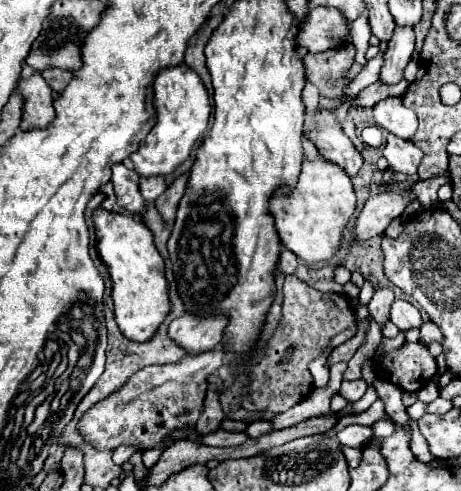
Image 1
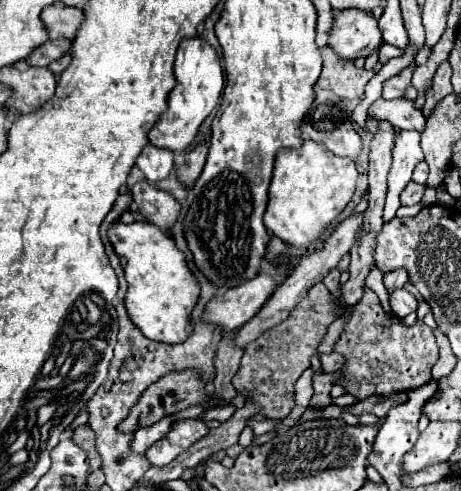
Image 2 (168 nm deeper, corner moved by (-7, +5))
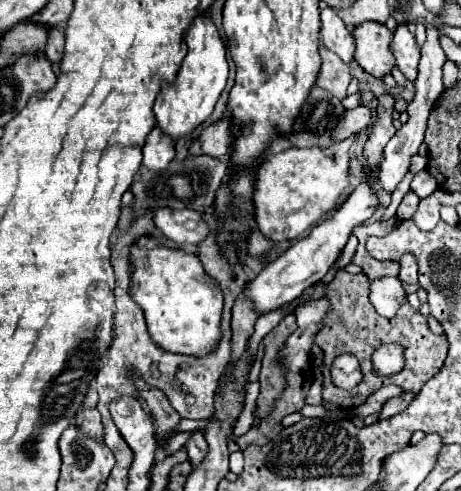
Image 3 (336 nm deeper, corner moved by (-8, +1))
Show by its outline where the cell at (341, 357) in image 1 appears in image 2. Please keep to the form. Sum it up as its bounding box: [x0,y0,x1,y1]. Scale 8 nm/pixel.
[321,353,345,373]

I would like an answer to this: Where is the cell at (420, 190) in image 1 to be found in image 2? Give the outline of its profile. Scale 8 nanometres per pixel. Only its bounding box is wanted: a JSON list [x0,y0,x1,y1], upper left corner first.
[401,181,427,205]

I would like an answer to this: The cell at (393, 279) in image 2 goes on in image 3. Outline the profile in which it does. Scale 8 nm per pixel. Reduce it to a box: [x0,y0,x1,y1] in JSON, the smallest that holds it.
[400,253,418,283]

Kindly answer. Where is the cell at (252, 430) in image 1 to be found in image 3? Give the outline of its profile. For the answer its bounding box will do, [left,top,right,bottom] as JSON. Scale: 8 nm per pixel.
[229,450,244,475]

